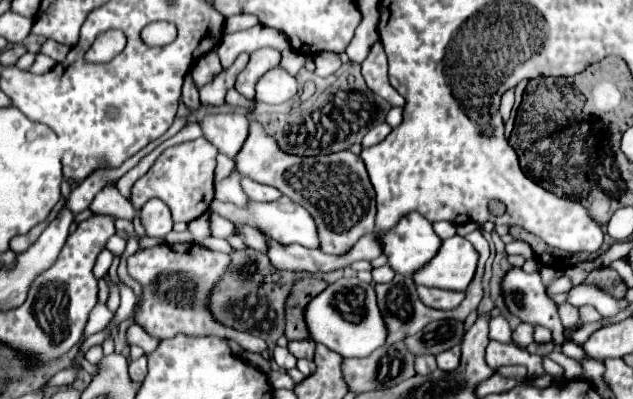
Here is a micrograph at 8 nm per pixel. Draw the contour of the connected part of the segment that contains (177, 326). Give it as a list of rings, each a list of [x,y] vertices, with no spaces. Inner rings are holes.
[[[158,244],[138,250],[128,256],[128,274],[142,284],[142,302],[134,310],[136,324],[140,324],[150,336],[162,340],[178,332],[184,334],[214,334],[226,340],[234,340],[248,352],[264,352],[266,342],[220,324],[210,312],[210,294],[214,286],[226,276],[230,268],[230,256],[224,252],[208,250],[200,244]]]

